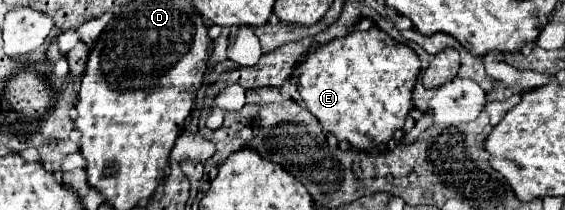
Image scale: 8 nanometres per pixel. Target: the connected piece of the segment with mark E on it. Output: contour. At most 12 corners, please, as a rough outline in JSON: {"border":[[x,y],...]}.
{"border":[[353,31],[295,69],[327,133],[369,151],[413,109],[421,61]]}

